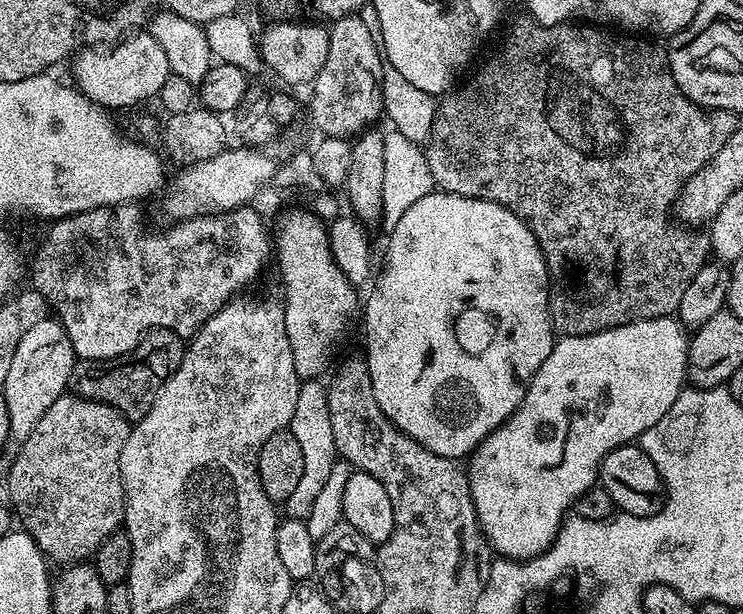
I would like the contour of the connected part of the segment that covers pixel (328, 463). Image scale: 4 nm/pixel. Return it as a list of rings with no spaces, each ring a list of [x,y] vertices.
[[[317,379],[303,381],[300,385],[297,405],[294,410],[294,415],[288,427],[289,432],[294,434],[294,438],[298,441],[298,446],[301,447],[303,458],[303,472],[301,481],[298,482],[297,489],[291,494],[284,505],[285,512],[291,519],[307,519],[314,504],[314,500],[318,498],[319,491],[326,486],[326,481],[330,478],[330,473],[333,467],[338,463],[338,453],[334,446],[334,432],[331,429],[330,408],[327,387]]]

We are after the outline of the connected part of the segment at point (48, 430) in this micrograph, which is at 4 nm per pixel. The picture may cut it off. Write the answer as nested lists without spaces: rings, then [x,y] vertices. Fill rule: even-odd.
[[[65,394],[58,398],[58,402],[54,402],[54,406],[50,406],[50,410],[46,410],[46,414],[42,414],[38,426],[34,426],[34,430],[30,430],[30,438],[26,438],[26,442],[19,445],[17,452],[20,453],[13,458],[12,465],[8,468],[8,496],[12,499],[10,508],[15,519],[17,521],[20,519],[21,526],[19,525],[19,527],[25,533],[28,531],[32,535],[31,543],[39,548],[49,561],[55,562],[57,560],[60,566],[71,566],[91,561],[98,548],[102,546],[102,542],[106,538],[110,538],[110,534],[121,531],[124,523],[124,483],[120,477],[120,455],[129,431],[130,422],[118,410],[114,410],[102,402],[87,400],[75,394]]]

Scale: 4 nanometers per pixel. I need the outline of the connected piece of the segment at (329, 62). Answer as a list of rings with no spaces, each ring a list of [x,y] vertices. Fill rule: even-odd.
[[[357,14],[355,16],[343,16],[341,20],[331,21],[330,27],[328,28],[328,37],[330,38],[330,54],[326,54],[326,63],[322,65],[322,74],[318,74],[318,78],[310,86],[310,92],[312,92],[312,120],[314,123],[317,124],[318,127],[321,128],[321,133],[323,133],[324,136],[342,136],[345,138],[355,138],[359,136],[361,132],[366,132],[369,128],[373,127],[373,125],[377,123],[376,119],[381,119],[382,113],[384,111],[384,99],[382,98],[382,90],[380,89],[380,69],[382,67],[382,52],[381,49],[378,47],[378,40],[377,37],[374,35],[373,29],[370,27],[370,24],[370,29],[368,29],[368,24],[366,21],[363,20],[362,17],[363,15],[360,14]]]

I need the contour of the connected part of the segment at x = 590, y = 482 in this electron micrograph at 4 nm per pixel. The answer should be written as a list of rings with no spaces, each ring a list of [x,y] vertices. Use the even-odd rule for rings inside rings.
[[[670,315],[659,316],[653,320],[635,320],[632,324],[614,326],[610,330],[602,330],[585,336],[560,336],[553,343],[546,362],[542,362],[542,366],[538,366],[534,378],[528,383],[522,402],[516,407],[514,414],[510,414],[510,418],[506,418],[506,422],[499,424],[476,447],[476,451],[472,453],[466,464],[474,510],[478,514],[478,522],[480,529],[484,531],[484,537],[492,545],[493,553],[509,560],[531,560],[533,556],[542,555],[552,546],[565,524],[570,509],[575,505],[577,496],[590,490],[597,483],[600,464],[606,458],[606,454],[610,454],[610,450],[621,448],[623,444],[639,441],[640,435],[646,430],[650,430],[650,426],[654,426],[654,422],[658,422],[658,418],[662,418],[662,414],[666,414],[666,410],[670,410],[670,406],[674,406],[678,394],[684,391],[688,374],[689,339],[689,333],[684,325],[675,315]]]

